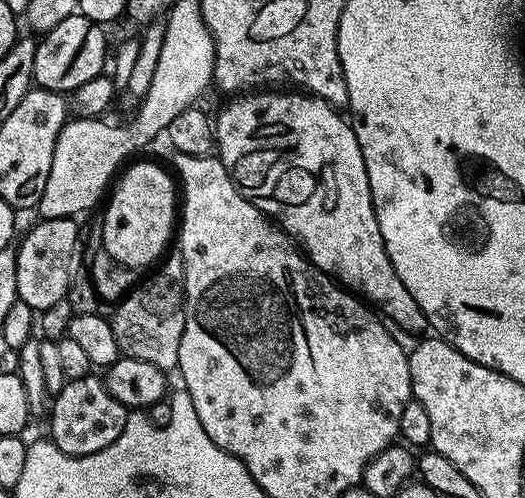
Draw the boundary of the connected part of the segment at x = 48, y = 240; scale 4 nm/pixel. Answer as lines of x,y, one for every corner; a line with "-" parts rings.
73,218
42,219
21,239
16,247
16,289
18,297
35,313
42,313
65,300
72,285
76,265
84,262
78,248
78,227

